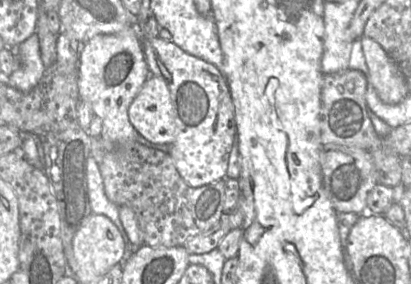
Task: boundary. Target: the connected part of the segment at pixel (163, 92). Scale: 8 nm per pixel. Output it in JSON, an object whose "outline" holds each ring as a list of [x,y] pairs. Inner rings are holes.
{"outline":[[[150,75],[128,108],[135,130],[151,143],[170,145],[175,139],[175,118],[167,82]]]}

